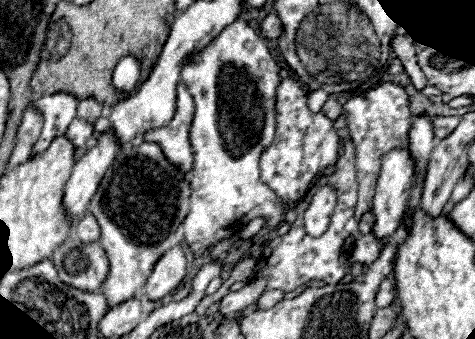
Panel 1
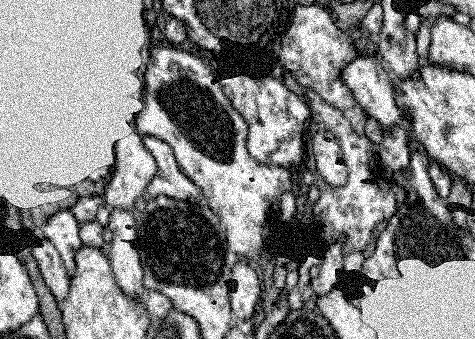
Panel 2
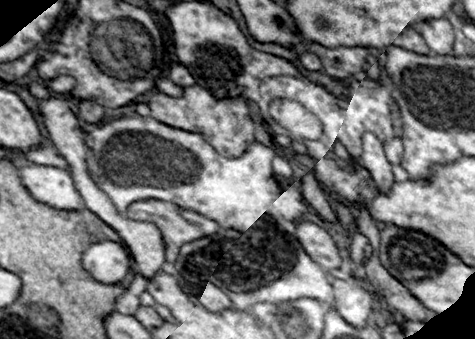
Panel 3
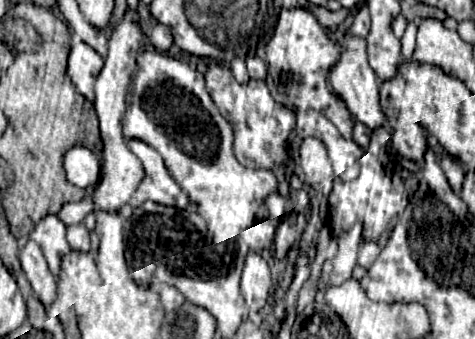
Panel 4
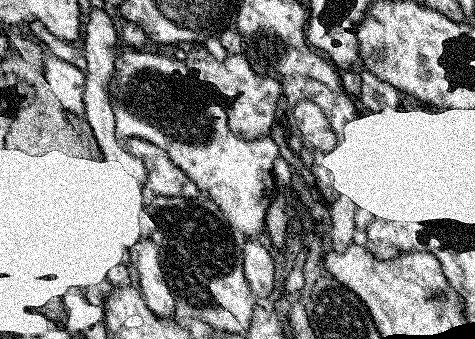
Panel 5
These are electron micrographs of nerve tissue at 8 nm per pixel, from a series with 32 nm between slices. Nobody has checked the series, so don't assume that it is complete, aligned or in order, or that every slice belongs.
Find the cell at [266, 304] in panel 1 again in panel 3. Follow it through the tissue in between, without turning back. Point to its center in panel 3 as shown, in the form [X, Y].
[394, 151]

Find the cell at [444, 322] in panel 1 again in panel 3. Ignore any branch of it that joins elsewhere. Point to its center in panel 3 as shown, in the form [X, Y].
[359, 4]

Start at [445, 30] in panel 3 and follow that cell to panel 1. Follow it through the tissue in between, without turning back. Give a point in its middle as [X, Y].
[384, 319]

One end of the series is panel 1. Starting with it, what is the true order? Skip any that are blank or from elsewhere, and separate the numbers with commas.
1, 2, 4, 5, 3

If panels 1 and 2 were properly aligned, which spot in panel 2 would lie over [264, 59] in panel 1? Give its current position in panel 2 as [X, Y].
[191, 64]

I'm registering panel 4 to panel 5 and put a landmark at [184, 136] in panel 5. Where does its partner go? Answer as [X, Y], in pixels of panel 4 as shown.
[186, 147]

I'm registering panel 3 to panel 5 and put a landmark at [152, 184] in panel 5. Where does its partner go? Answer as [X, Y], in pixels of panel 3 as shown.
[172, 239]

